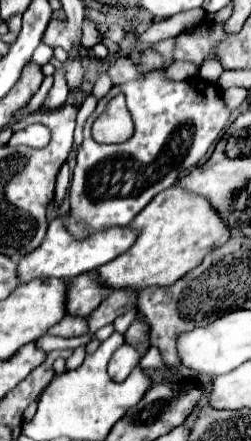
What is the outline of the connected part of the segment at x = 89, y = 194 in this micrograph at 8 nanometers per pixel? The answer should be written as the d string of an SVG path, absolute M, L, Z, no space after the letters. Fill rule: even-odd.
M165 72L147 74L147 78L143 78L139 82L127 82L127 86L113 88L97 104L93 114L85 122L85 130L83 130L85 138L83 138L83 146L77 154L77 170L73 170L71 186L69 186L69 200L71 200L69 230L75 236L85 236L93 230L131 222L151 202L151 198L155 198L159 192L173 186L185 170L197 166L197 162L207 154L209 146L221 138L221 132L223 132L229 116L231 116L231 112L225 108L221 96L213 84L205 84L205 82L189 84L187 80L171 82L165 78ZM121 90L127 96L127 108L135 122L135 134L131 140L127 140L123 144L99 144L93 140L91 126L94 120L103 113L109 100L115 94L119 94Z

